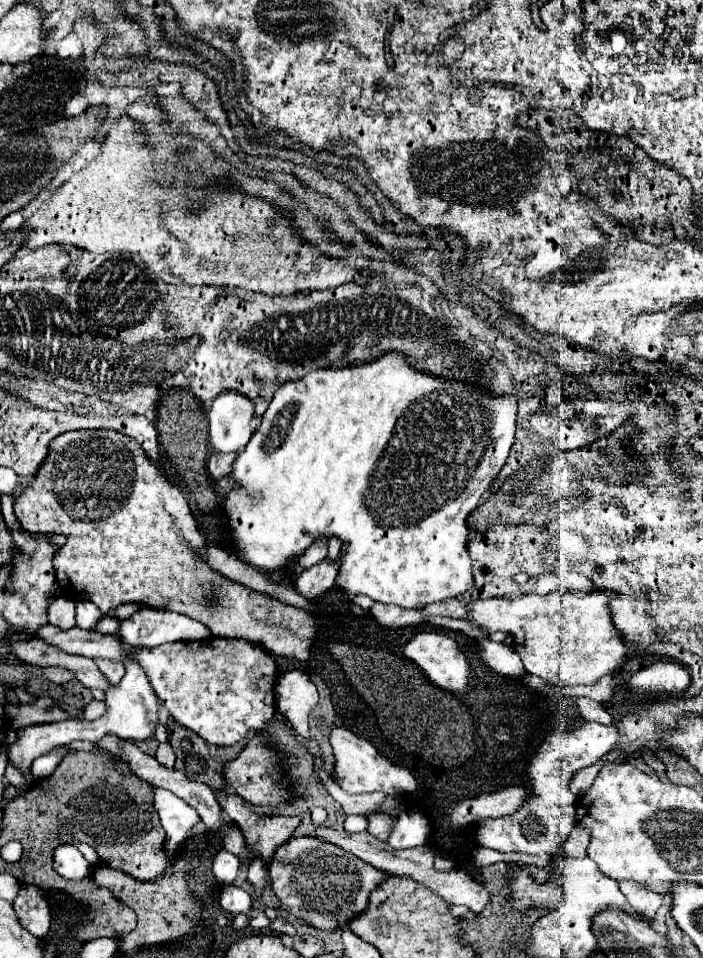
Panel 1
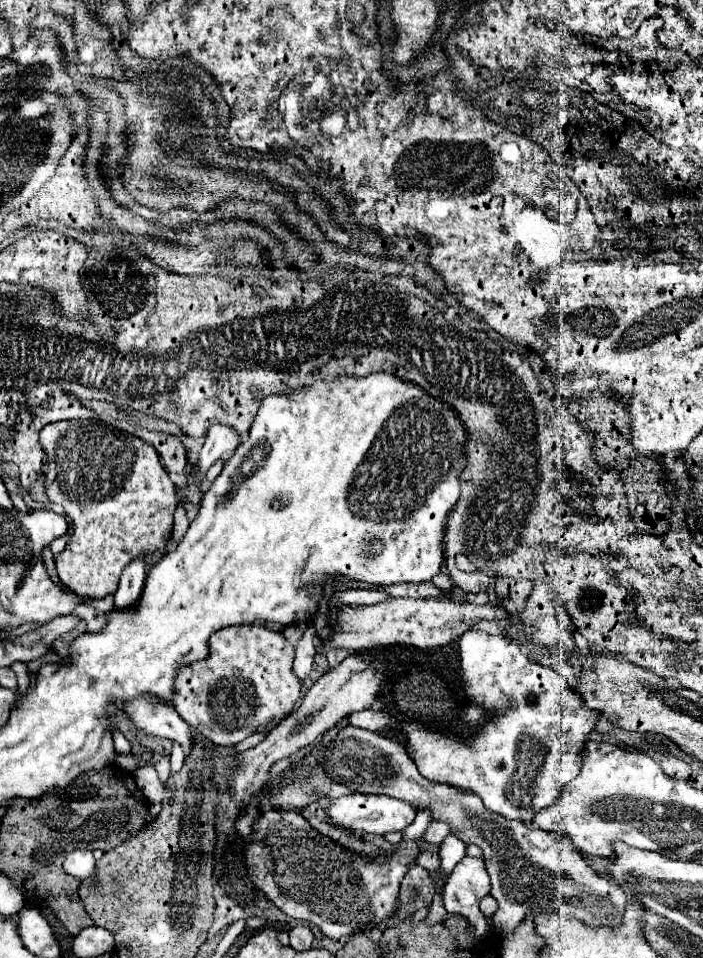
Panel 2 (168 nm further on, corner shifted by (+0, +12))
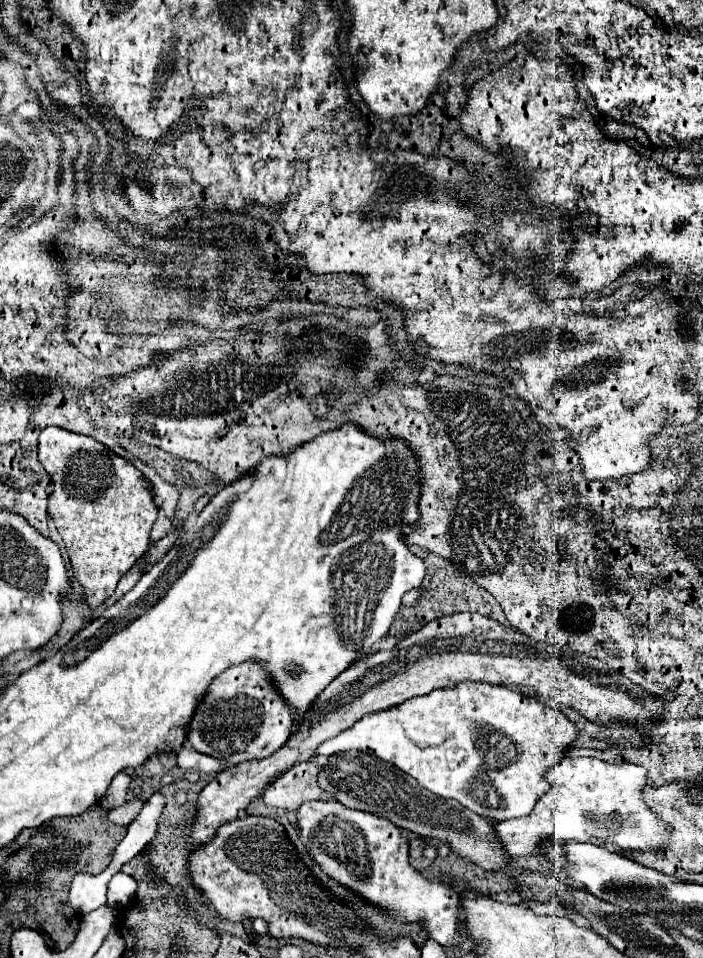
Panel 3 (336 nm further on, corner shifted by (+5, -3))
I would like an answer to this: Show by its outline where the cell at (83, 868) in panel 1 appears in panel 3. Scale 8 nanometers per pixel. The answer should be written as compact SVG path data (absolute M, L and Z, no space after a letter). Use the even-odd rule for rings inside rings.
M110 864L100 876L92 876L86 872L78 872L70 884L70 904L76 912L88 914L106 904L106 886L110 878L120 872L122 866Z

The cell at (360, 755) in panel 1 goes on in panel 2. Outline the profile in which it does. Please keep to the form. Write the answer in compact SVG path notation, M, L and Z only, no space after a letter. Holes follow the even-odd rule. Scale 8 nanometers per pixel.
M347 725L343 731L339 731L337 745L339 747L329 747L329 755L325 755L325 761L323 761L327 775L331 771L331 777L337 783L343 783L351 791L359 791L359 793L375 793L375 795L403 799L403 801L415 805L419 811L431 809L433 819L447 823L451 827L451 833L457 839L461 839L463 843L475 843L483 849L485 867L491 877L491 895L499 903L499 909L493 915L493 923L495 923L495 929L501 939L505 939L509 933L513 933L515 927L527 915L535 915L539 911L565 909L565 915L573 915L573 917L585 921L587 925L619 925L621 923L621 917L625 913L625 903L627 903L625 893L621 891L621 887L617 883L595 875L595 871L583 861L583 857L577 853L577 849L569 841L559 839L555 833L531 829L523 821L511 821L511 819L499 817L497 813L491 813L481 803L481 797L477 797L473 793L461 791L447 783L427 781L417 771L415 763L411 761L411 757L405 751L405 747L379 735L379 733L371 733L371 731L363 731L363 729Z

